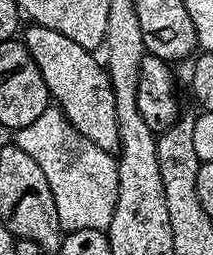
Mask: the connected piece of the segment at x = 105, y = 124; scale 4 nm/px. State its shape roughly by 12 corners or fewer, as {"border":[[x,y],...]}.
{"border":[[29,25],[23,42],[67,122],[119,144],[109,72],[90,48]]}

